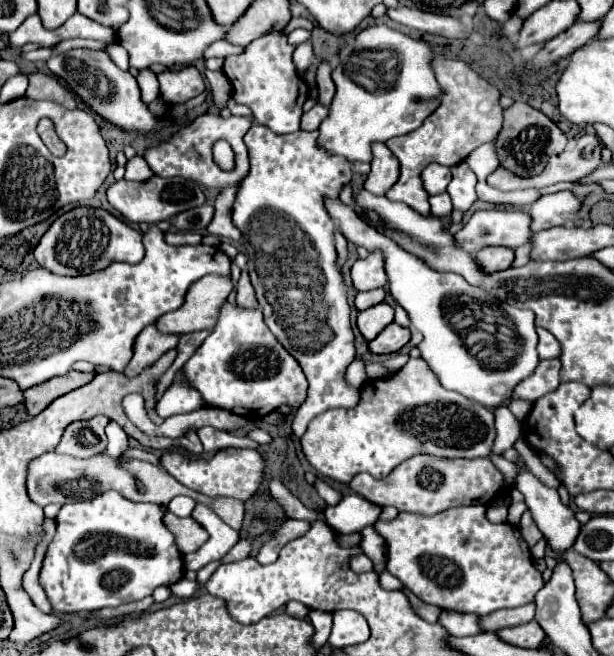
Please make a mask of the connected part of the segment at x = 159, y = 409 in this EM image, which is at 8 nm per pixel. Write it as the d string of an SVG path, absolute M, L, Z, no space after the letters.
M178 369L172 385L164 391L162 399L157 403L156 412L160 417L192 413L196 409L208 407L208 403L204 403L204 399L200 397L200 393L184 379L186 377L182 375L182 369Z

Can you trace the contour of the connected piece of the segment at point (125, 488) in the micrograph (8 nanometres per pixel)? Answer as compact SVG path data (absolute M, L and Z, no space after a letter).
M46 453L44 457L38 457L30 463L28 469L28 495L34 503L38 505L50 505L50 503L72 503L72 501L88 501L92 499L92 495L96 493L104 493L104 491L118 491L120 495L124 495L130 501L150 501L150 503L164 503L168 505L172 497L176 495L188 495L192 497L196 503L202 503L206 507L212 507L212 511L216 515L222 517L222 521L226 521L232 529L240 529L242 527L242 519L244 519L244 505L236 499L212 499L206 495L200 495L184 485L180 485L172 475L168 475L166 471L154 467L152 463L140 461L140 459L120 459L120 457L106 457L106 453L88 457L88 459L78 459L78 457L70 457L70 455L60 455L60 453Z

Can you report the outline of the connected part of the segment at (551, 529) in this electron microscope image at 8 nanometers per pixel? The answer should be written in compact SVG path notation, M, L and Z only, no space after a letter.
M518 465L518 467L522 469L522 473L518 475L518 485L516 485L516 487L518 487L518 489L522 491L522 495L526 497L528 511L532 513L532 517L534 517L538 529L542 531L544 539L548 541L550 549L556 551L556 553L566 553L566 551L570 551L572 545L574 545L574 541L576 541L576 537L578 537L578 533L580 533L582 523L574 517L574 511L560 501L558 491L544 487L544 485L530 473L530 469L528 469L526 465Z

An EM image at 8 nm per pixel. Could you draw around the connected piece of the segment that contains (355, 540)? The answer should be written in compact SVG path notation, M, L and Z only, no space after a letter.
M334 531L334 533L336 533L336 541L340 541L340 545L344 545L346 549L358 547L360 541L362 541L362 535L360 535L360 533L348 533L348 535L338 533L338 531Z

